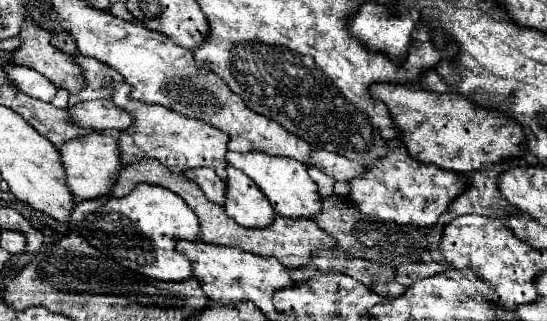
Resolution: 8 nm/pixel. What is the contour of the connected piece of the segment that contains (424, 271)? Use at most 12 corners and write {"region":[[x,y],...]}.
{"region":[[405,264],[397,282],[411,286],[421,278],[449,270],[447,264]]}

